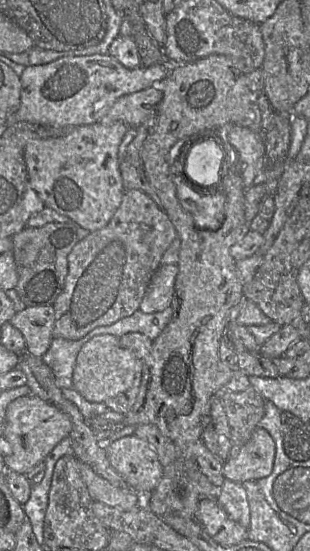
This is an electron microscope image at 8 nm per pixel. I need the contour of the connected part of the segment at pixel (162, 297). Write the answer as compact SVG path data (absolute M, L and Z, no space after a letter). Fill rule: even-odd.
M175 264L159 266L152 276L141 301L139 309L143 313L161 312L171 307L178 271L178 266Z

